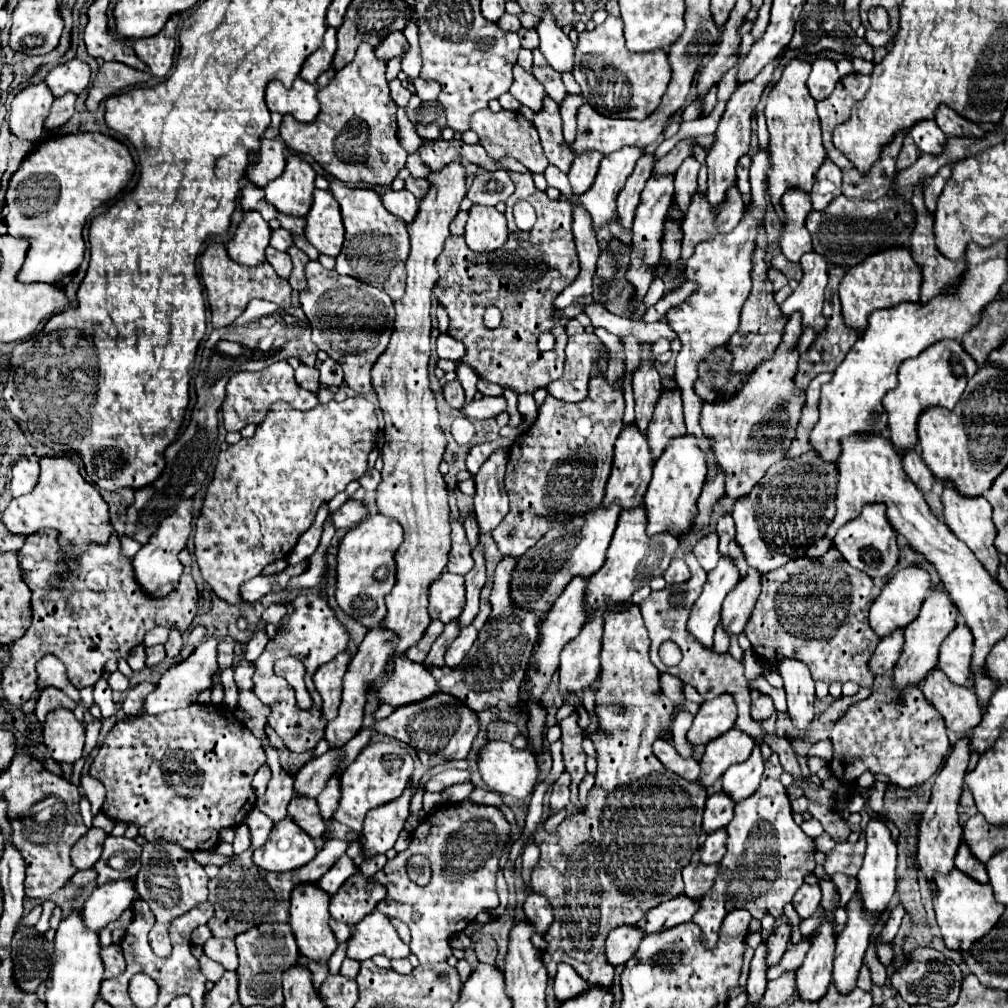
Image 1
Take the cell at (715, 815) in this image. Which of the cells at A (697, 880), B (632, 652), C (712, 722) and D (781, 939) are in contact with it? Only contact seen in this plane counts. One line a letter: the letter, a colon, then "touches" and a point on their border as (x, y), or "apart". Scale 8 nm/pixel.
A: apart
B: touches (703, 811)
C: apart
D: apart

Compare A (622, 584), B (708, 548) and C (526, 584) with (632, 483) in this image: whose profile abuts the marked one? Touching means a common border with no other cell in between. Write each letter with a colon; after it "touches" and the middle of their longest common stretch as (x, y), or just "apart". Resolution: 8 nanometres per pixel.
A: touches (632, 508)
B: apart
C: touches (611, 502)

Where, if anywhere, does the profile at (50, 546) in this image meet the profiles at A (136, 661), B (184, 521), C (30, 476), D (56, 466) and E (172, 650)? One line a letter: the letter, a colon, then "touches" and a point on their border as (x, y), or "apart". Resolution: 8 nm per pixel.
A: touches (132, 649)
B: touches (144, 589)
C: apart
D: touches (60, 545)
E: touches (176, 628)

